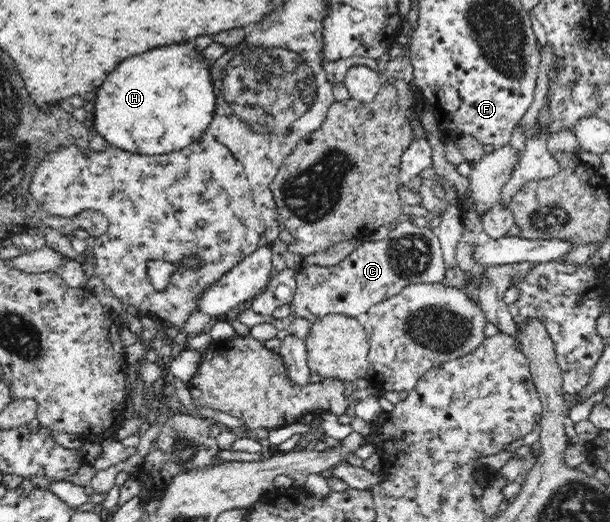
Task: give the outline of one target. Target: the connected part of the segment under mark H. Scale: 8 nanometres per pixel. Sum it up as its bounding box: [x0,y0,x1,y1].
[90,44,216,156]

